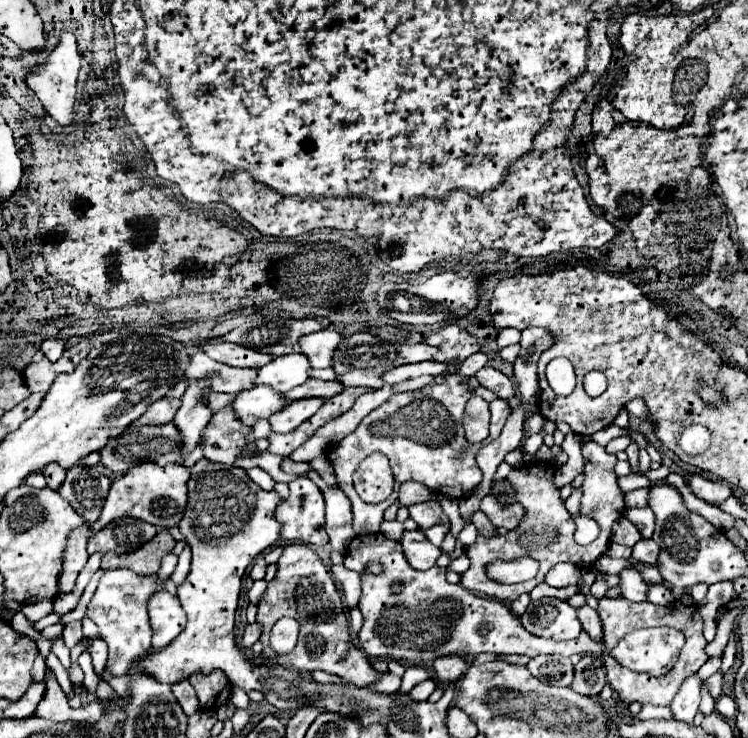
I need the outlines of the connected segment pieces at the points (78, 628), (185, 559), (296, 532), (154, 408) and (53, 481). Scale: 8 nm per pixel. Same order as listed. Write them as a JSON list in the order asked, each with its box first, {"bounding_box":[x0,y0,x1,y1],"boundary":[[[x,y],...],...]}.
[{"bounding_box":[62,621,82,649],"boundary":[[[74,621],[74,623],[66,625],[66,631],[64,631],[62,639],[64,639],[64,645],[68,649],[72,649],[80,641],[80,637],[82,637],[82,623],[80,621]]]},{"bounding_box":[172,547,190,585],"boundary":[[[186,547],[180,557],[178,557],[178,565],[176,565],[176,571],[172,573],[172,583],[174,585],[182,585],[182,581],[186,581],[188,577],[188,571],[190,571],[190,549]]]},{"bounding_box":[276,477,328,543],"boundary":[[[296,477],[290,483],[290,497],[276,507],[276,519],[282,523],[280,541],[328,543],[324,529],[324,497],[308,477]]]},{"bounding_box":[128,399,180,429],"boundary":[[[160,399],[160,401],[154,401],[148,411],[138,419],[134,421],[128,429],[134,429],[134,427],[142,427],[142,425],[162,425],[162,423],[170,423],[178,411],[178,405],[180,401],[178,399]]]},{"bounding_box":[42,463,66,489],"boundary":[[[54,463],[52,465],[46,465],[46,469],[42,473],[44,473],[50,489],[58,489],[60,487],[58,483],[62,483],[64,477],[66,477],[66,471],[60,465],[54,465]]]}]

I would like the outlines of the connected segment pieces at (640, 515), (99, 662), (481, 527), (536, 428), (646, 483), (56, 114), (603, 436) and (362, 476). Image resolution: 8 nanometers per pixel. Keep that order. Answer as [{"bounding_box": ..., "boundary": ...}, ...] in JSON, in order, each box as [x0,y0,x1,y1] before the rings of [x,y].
[{"bounding_box":[626,509,654,537],"boundary":[[[628,509],[626,511],[626,519],[630,519],[642,537],[652,537],[654,533],[654,513],[652,509]]]},{"bounding_box":[88,637,106,677],"boundary":[[[96,637],[96,639],[90,639],[88,651],[92,653],[92,659],[94,659],[94,669],[96,669],[96,673],[102,677],[102,673],[104,673],[104,667],[106,667],[106,643],[104,643],[100,637]]]},{"bounding_box":[470,511,498,535],"boundary":[[[476,511],[472,517],[470,517],[470,523],[474,523],[476,525],[476,529],[480,531],[480,533],[484,533],[484,535],[496,535],[498,533],[498,529],[488,521],[488,517],[482,513],[482,511]]]},{"bounding_box":[524,413,544,437],"boundary":[[[534,413],[526,423],[524,423],[524,435],[530,437],[534,433],[540,433],[542,431],[542,425],[544,425],[544,417],[540,413]]]},{"bounding_box":[618,473,652,494],"boundary":[[[630,473],[630,475],[618,478],[618,485],[626,494],[637,488],[650,487],[652,483],[647,477],[636,477],[635,473]]]},{"bounding_box":[26,29,80,125],"boundary":[[[62,29],[58,45],[50,51],[46,63],[40,63],[32,67],[32,71],[26,77],[28,87],[38,95],[44,109],[50,117],[56,119],[58,125],[70,125],[74,117],[74,103],[76,103],[76,77],[80,71],[80,53],[76,45],[76,37],[72,31]]]},{"bounding_box":[592,425,630,445],"boundary":[[[610,425],[610,427],[606,427],[606,429],[598,431],[598,433],[594,433],[594,435],[592,435],[592,441],[596,441],[596,443],[602,445],[602,441],[610,441],[610,439],[614,439],[614,437],[620,437],[620,435],[628,437],[630,431],[628,431],[628,429],[620,429],[620,427],[616,427],[616,425]]]},{"bounding_box":[354,453,392,501],"boundary":[[[372,453],[354,475],[354,489],[362,501],[384,501],[392,493],[392,471],[382,453]]]}]

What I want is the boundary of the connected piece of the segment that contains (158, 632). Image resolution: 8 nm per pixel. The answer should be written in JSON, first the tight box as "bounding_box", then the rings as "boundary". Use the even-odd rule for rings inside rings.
{"bounding_box":[148,591,186,649],"boundary":[[[168,591],[156,593],[148,603],[148,611],[150,611],[150,625],[154,629],[152,647],[164,649],[186,627],[186,613],[182,611],[180,601]]]}

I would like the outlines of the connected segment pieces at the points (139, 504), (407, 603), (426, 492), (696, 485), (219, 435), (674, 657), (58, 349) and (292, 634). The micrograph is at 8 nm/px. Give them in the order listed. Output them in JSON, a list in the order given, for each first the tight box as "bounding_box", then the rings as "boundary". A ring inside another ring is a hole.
[{"bounding_box":[88,463,190,537],"boundary":[[[154,463],[134,465],[134,469],[128,469],[124,475],[112,481],[100,519],[88,525],[90,537],[92,533],[102,531],[110,521],[118,517],[136,517],[146,523],[152,523],[158,529],[170,529],[178,525],[184,515],[184,507],[186,507],[186,481],[188,479],[190,479],[190,471],[184,465],[166,465],[166,467],[158,467]]]},{"bounding_box":[344,533,604,665],"boundary":[[[382,533],[354,537],[346,551],[344,567],[356,571],[362,579],[358,609],[364,615],[364,625],[358,633],[358,645],[372,659],[426,665],[446,655],[472,657],[478,653],[518,653],[534,657],[540,653],[558,653],[570,657],[574,653],[590,653],[600,657],[604,651],[604,645],[590,639],[584,631],[572,641],[550,641],[530,635],[522,627],[520,619],[500,601],[478,597],[462,585],[448,583],[444,567],[434,565],[428,571],[412,569],[402,553],[402,545]],[[370,563],[380,563],[382,573],[368,573],[366,567]],[[394,583],[400,583],[400,593],[392,591]]]},{"bounding_box":[398,481,434,507],"boundary":[[[408,481],[408,483],[400,485],[400,491],[398,491],[398,503],[404,505],[404,507],[430,501],[432,497],[434,497],[434,493],[426,485],[416,483],[416,481]]]},{"bounding_box":[686,475,732,505],"boundary":[[[688,475],[686,477],[686,485],[690,487],[690,491],[704,499],[706,503],[712,503],[712,505],[718,505],[722,503],[726,497],[732,495],[732,487],[724,485],[724,483],[716,483],[716,481],[710,481],[710,479],[704,479],[700,475]]]},{"bounding_box":[202,407,252,465],"boundary":[[[226,407],[210,419],[206,429],[202,431],[204,457],[216,463],[234,465],[238,457],[248,455],[248,435],[252,427],[242,425],[238,421],[232,407]]]},{"bounding_box":[610,627,684,677],"boundary":[[[670,627],[638,629],[628,633],[610,655],[624,667],[654,677],[666,675],[678,661],[684,635]]]},{"bounding_box":[40,337,64,361],"boundary":[[[54,337],[54,339],[46,339],[40,349],[44,351],[44,355],[46,355],[50,361],[56,361],[56,359],[60,359],[60,355],[62,355],[62,351],[64,351],[64,341],[62,341],[62,339],[56,339],[56,337]]]},{"bounding_box":[270,617,298,655],"boundary":[[[282,617],[280,621],[276,621],[270,631],[270,647],[282,655],[290,653],[298,639],[298,627],[298,621],[292,617]]]}]

